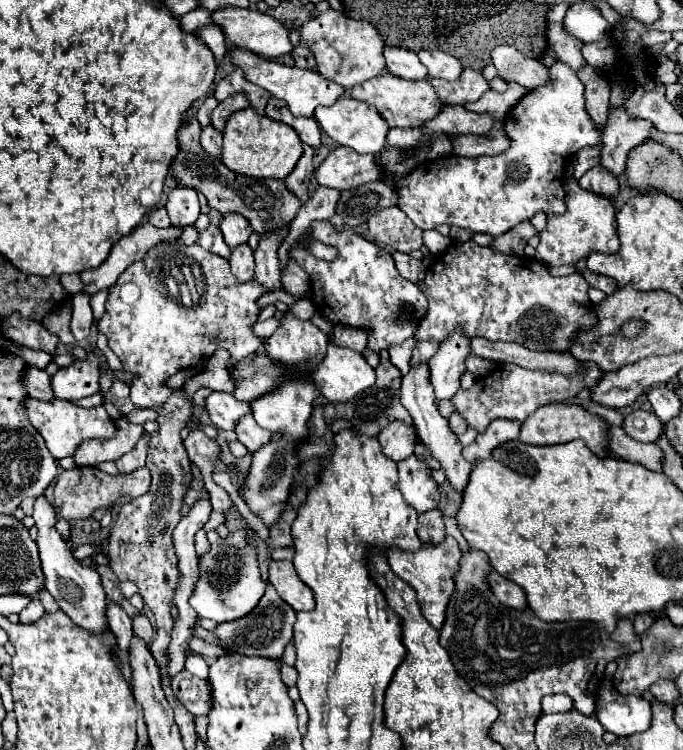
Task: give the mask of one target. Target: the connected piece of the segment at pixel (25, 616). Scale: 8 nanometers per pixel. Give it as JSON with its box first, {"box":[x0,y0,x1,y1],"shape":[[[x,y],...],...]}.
{"box":[19,598,45,624],"shape":[[[33,598],[31,604],[29,604],[23,612],[19,613],[19,622],[23,624],[31,624],[35,622],[35,620],[39,620],[43,614],[45,614],[45,610],[43,610],[39,598]]]}

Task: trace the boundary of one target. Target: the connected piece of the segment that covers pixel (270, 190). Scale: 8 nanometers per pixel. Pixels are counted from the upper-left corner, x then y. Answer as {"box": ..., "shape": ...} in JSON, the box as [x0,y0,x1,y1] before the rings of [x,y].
{"box":[169,112,301,234],"shape":[[[185,112],[177,134],[179,154],[175,156],[169,168],[177,186],[199,190],[207,198],[207,204],[219,212],[243,214],[251,222],[253,230],[257,230],[259,234],[285,226],[295,218],[297,210],[301,208],[301,200],[285,186],[285,180],[251,180],[251,176],[241,176],[227,170],[221,160],[215,160],[213,156],[207,156],[207,152],[203,152],[199,144],[199,134],[201,134],[199,120],[193,114]]]}

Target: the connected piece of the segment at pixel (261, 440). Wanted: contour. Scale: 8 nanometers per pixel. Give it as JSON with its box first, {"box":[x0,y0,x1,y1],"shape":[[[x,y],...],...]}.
{"box":[235,414,271,454],"shape":[[[247,414],[243,420],[239,420],[239,424],[235,424],[235,434],[237,434],[239,442],[243,446],[247,446],[249,454],[253,454],[255,450],[259,450],[271,438],[271,432],[265,430],[265,428],[261,428],[251,414]]]}

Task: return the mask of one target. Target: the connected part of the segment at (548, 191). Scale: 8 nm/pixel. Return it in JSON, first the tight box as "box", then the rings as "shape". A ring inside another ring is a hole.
{"box":[393,62,601,236],"shape":[[[563,62],[553,64],[551,82],[527,92],[523,102],[515,104],[507,114],[505,132],[511,146],[499,156],[445,156],[417,165],[399,184],[393,184],[399,196],[397,206],[423,230],[449,224],[491,236],[509,232],[539,210],[561,214],[565,210],[566,162],[577,150],[601,142],[601,132],[585,108],[583,84],[577,74]],[[523,136],[531,136],[531,140],[525,142]]]}

